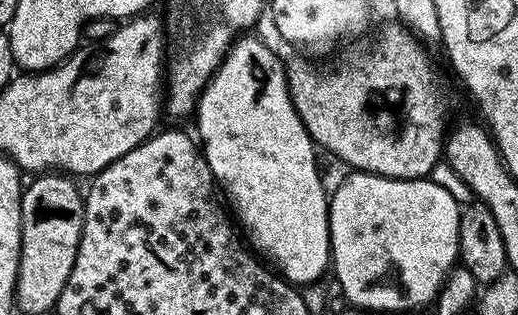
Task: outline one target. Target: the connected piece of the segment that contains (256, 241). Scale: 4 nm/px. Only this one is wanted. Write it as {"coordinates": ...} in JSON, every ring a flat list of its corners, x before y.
{"coordinates":[[253,33,242,34,229,48,197,100,196,134,214,180,229,193,232,210,240,228,243,227,241,231,246,235,246,242,256,248,288,282,313,285,331,263,329,199,327,187,325,191,317,172,318,152,313,138,307,133,289,96,285,69,286,64,277,60,276,53,263,40,256,39]]}

